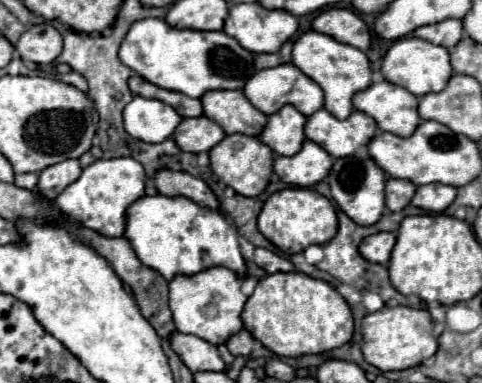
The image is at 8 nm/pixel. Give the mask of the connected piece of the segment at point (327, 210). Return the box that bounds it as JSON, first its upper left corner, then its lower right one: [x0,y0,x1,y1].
[258,188,338,254]

